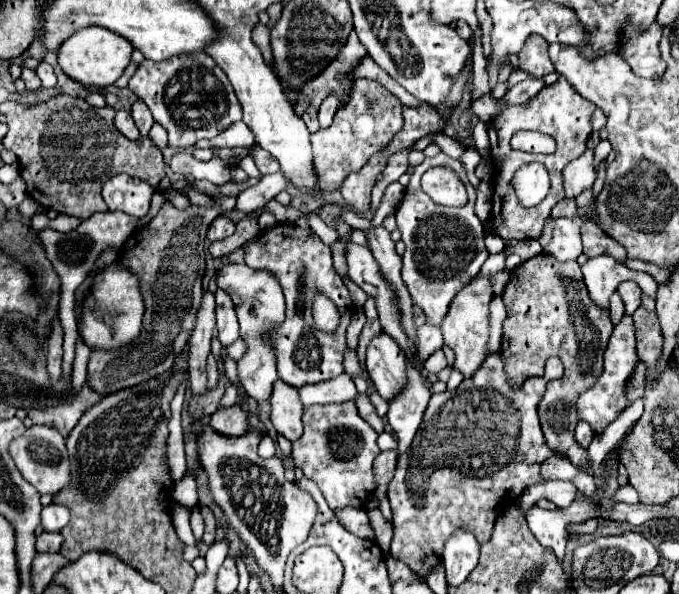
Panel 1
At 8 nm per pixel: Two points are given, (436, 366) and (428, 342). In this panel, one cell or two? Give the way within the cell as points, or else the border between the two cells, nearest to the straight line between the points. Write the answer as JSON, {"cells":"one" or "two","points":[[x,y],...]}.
{"cells":"two","points":[[423,366],[426,364],[426,361],[434,353],[436,353],[436,351],[442,350]]}

